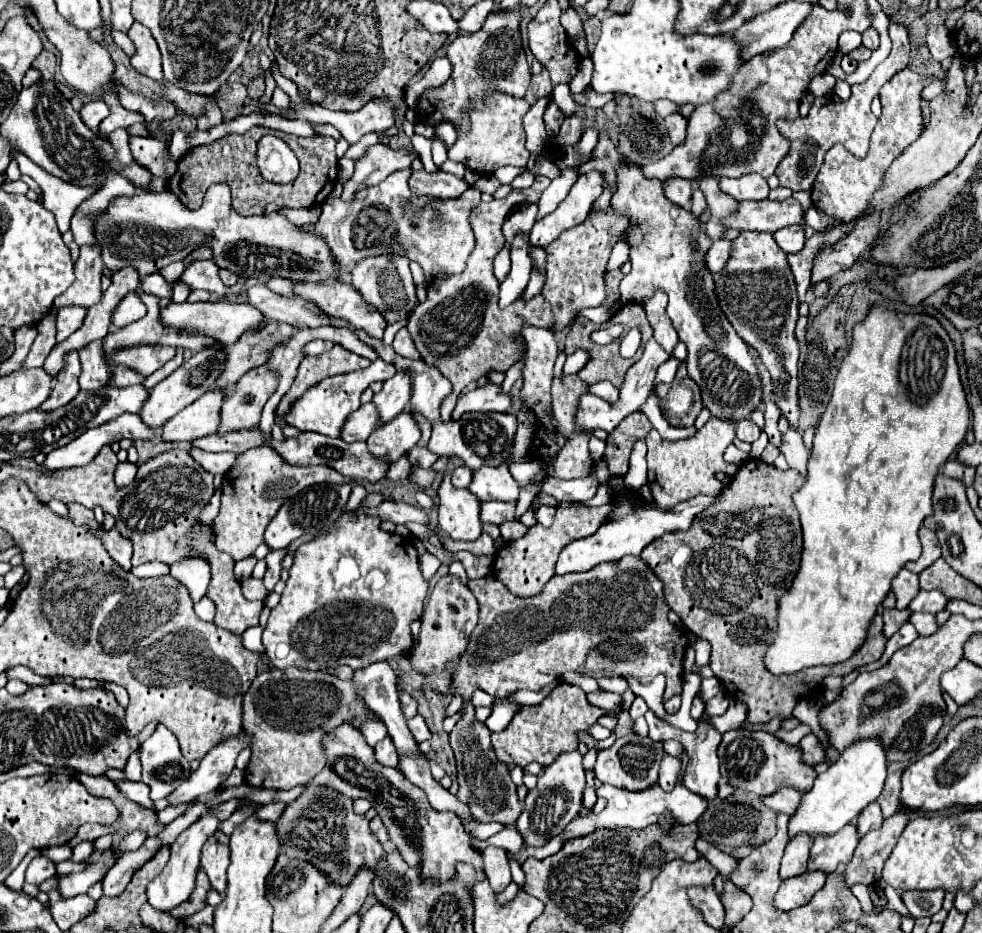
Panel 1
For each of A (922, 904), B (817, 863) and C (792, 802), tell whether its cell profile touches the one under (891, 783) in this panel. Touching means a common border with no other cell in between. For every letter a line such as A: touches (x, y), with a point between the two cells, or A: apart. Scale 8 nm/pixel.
A: apart
B: apart
C: apart

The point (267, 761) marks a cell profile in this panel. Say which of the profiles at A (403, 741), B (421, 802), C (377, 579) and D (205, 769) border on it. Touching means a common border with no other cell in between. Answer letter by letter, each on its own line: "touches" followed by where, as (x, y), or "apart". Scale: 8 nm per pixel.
A: touches (359, 694)
B: touches (323, 749)
C: touches (298, 668)
D: touches (247, 736)

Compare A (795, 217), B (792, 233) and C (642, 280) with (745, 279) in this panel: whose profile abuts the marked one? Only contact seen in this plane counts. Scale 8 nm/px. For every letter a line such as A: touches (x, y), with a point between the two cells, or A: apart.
A: touches (757, 231)
B: touches (778, 245)
C: touches (726, 316)

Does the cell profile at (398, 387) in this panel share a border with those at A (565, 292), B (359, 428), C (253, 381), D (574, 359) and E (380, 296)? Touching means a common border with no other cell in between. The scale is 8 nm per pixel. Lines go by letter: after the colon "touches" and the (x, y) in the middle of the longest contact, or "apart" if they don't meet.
A: apart
B: touches (376, 411)
C: apart
D: apart
E: apart

